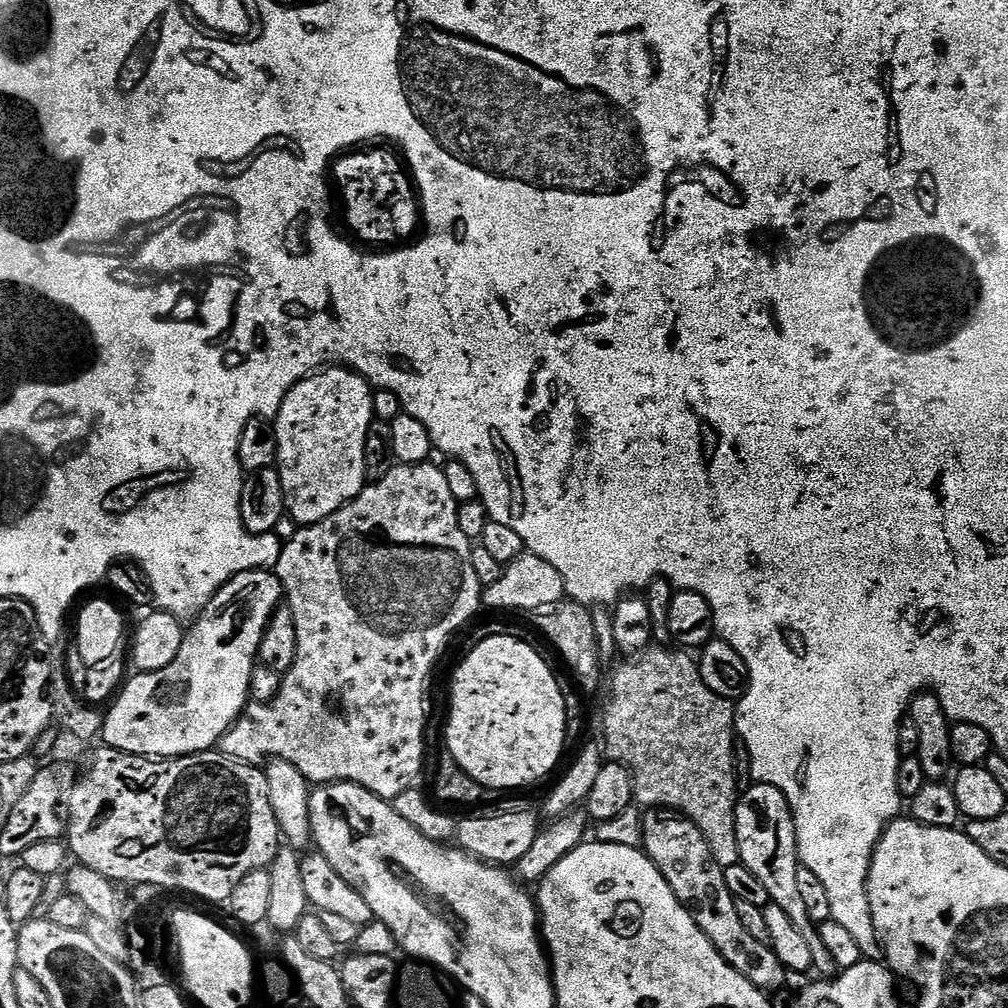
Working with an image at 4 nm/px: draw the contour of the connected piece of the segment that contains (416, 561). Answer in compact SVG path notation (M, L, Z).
M396 464L381 480L369 483L351 502L343 504L322 522L296 530L300 532L294 533L292 541L281 547L274 571L284 587L286 607L294 614L298 658L294 658L294 666L283 673L276 697L269 704L249 703L236 724L220 739L218 748L226 758L253 766L267 765L270 760L285 760L290 766L298 766L309 785L357 784L389 802L417 783L424 764L424 687L428 684L428 675L436 659L443 654L448 639L463 624L470 623L472 615L482 608L482 585L472 565L474 544L458 526L458 505L454 494L450 494L443 467L435 468L434 464Z

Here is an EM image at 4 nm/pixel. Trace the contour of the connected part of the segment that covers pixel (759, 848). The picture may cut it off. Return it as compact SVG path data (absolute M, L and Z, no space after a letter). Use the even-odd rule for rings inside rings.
M753 783L745 790L736 801L736 833L740 863L762 881L762 886L766 886L766 891L770 893L772 903L790 917L794 926L798 926L798 934L802 934L802 938L806 938L806 946L810 946L813 969L824 975L821 977L831 977L837 971L834 958L823 945L817 925L813 924L810 914L806 914L806 901L798 891L798 870L802 865L800 851L796 848L796 823L782 790L758 783Z

